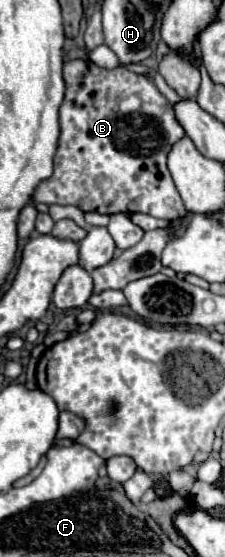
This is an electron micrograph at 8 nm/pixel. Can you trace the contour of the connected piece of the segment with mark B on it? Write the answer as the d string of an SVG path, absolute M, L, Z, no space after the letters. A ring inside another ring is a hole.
M68 60L64 64L64 80L66 80L66 96L60 106L60 146L54 158L54 174L52 178L40 182L34 192L34 202L44 204L72 204L84 212L98 214L134 214L144 212L154 218L176 220L186 214L184 202L172 184L170 172L166 168L166 154L172 144L184 136L182 126L174 118L172 104L158 92L152 80L146 76L134 74L126 68L106 70L96 66L90 60ZM138 96L142 100L142 108L132 114L116 112L116 98Z

